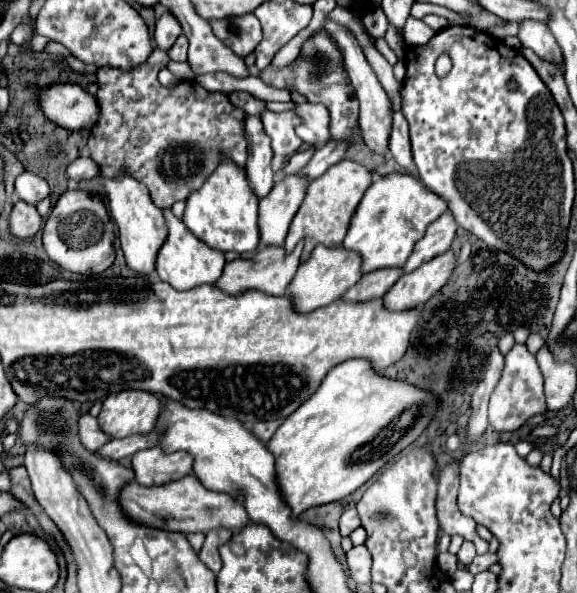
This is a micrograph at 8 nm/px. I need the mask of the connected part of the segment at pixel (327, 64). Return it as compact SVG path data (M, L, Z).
M320 28L302 44L298 58L292 64L284 68L276 68L270 64L264 70L260 70L258 78L268 86L298 92L308 102L324 104L330 112L332 140L338 140L338 138L342 140L356 126L356 120L358 120L356 90L352 90L352 84L348 82L348 74L344 74L344 62L340 62L340 52L336 50L336 46L332 46L332 42L328 42L328 38L324 38L324 34L320 34Z

